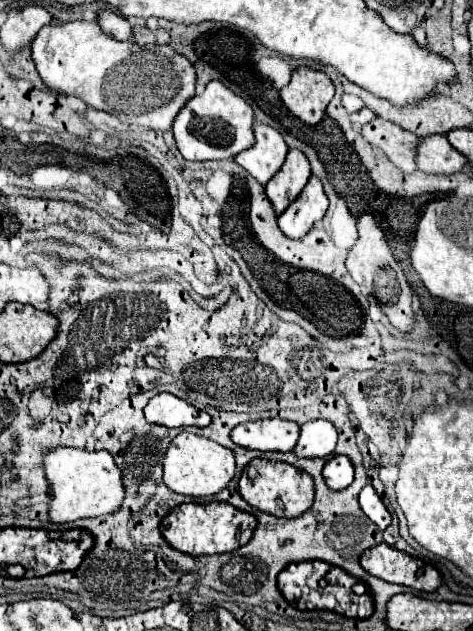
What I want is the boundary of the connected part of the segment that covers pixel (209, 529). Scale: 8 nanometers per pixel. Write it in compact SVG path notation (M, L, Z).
M186 503L176 507L164 521L162 521L162 535L170 547L188 553L188 555L214 555L236 551L238 547L246 545L252 539L256 517L246 511L238 511L230 503Z

